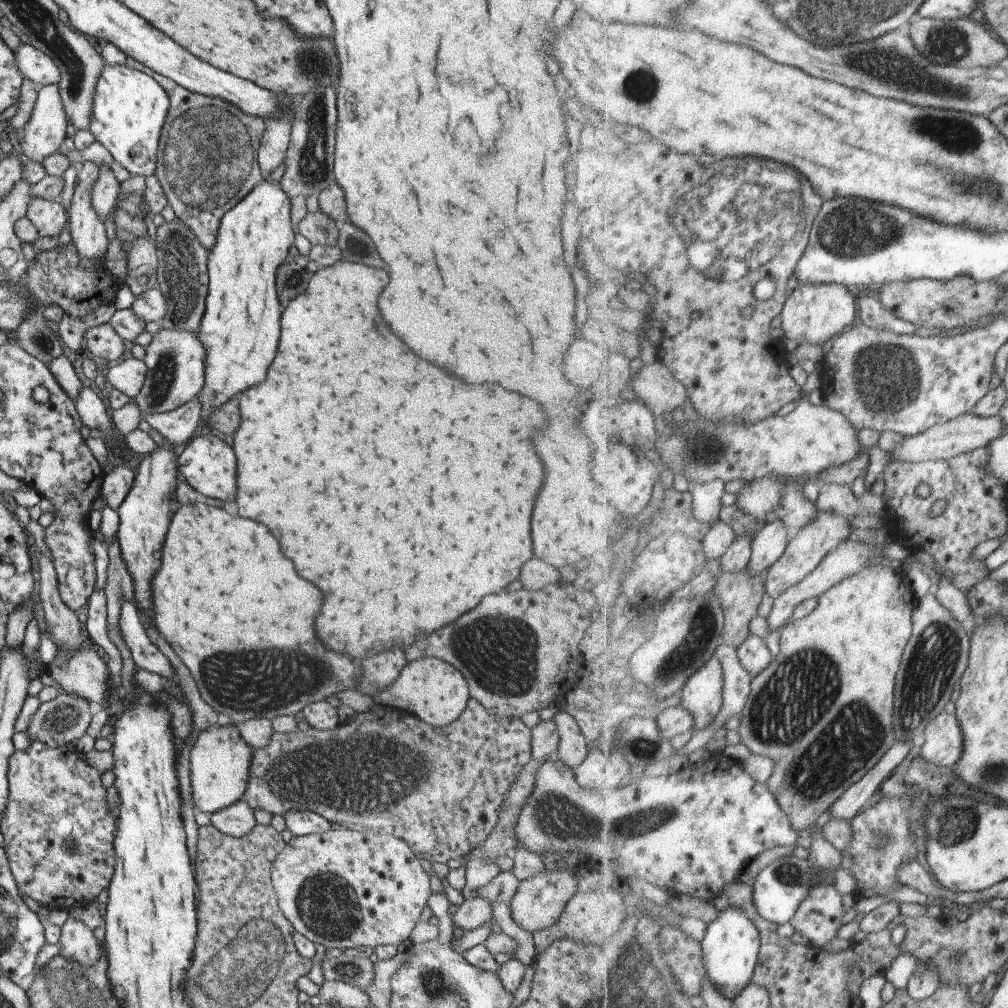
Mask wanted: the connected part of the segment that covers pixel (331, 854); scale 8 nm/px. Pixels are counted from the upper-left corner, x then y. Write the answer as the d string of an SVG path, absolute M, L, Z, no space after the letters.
M330 828L321 834L308 834L305 836L297 835L292 837L281 852L275 855L271 863L270 879L272 887L276 892L278 907L281 909L283 916L291 923L291 926L301 936L304 936L312 943L321 944L326 949L337 948L337 950L347 950L347 948L375 948L378 944L393 944L396 947L401 944L409 936L409 932L413 930L413 926L419 921L419 916L425 908L427 898L429 898L429 877L423 871L419 859L411 852L411 849L403 842L403 840L394 836L381 835L376 833L361 833L359 830L346 828Z

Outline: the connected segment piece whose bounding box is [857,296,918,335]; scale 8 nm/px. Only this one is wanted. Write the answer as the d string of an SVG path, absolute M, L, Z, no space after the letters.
M859 297L858 321L872 329L887 329L900 335L913 335L917 326L912 322L900 319L897 315L889 312L876 297Z

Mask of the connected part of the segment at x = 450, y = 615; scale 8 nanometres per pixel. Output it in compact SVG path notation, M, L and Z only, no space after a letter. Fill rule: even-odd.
M347 260L335 262L329 268L322 267L317 274L313 274L307 290L295 296L281 314L279 346L273 362L267 368L265 382L239 393L237 402L241 424L232 434L231 448L236 458L237 514L273 528L273 536L281 540L283 552L293 560L297 572L315 584L323 594L323 606L315 620L319 640L327 648L345 652L355 662L391 647L404 648L417 643L415 640L429 636L439 626L449 624L459 614L477 606L483 596L499 592L509 582L517 580L521 564L531 558L529 518L537 488L543 484L543 464L537 460L531 442L531 436L547 422L541 406L533 404L533 400L525 396L515 396L511 390L505 390L497 384L465 384L459 378L449 376L449 372L443 368L413 356L413 352L409 352L401 340L393 340L381 320L377 320L377 294L381 294L385 284L387 272Z

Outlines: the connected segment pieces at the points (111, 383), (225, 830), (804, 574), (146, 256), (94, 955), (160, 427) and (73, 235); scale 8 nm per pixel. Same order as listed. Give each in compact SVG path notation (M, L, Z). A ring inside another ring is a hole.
M130 357L106 371L107 386L116 388L133 400L145 380L146 372L143 361Z
M243 801L232 802L220 811L211 813L210 824L223 834L242 837L245 836L256 822L253 811Z
M819 511L818 517L812 523L791 537L786 553L765 572L766 594L776 600L791 587L795 587L796 584L811 575L824 558L851 535L853 529L849 526L848 521L849 519L845 517L837 517L830 512Z
M147 236L135 239L127 248L124 284L135 299L156 286L157 263L155 247Z
M70 914L60 926L58 942L58 955L83 967L92 967L102 957L102 948L93 933Z
M198 394L179 408L166 413L156 415L140 412L140 416L155 432L159 432L167 445L187 444L193 436L193 430L200 424L201 407L197 397Z
M91 161L84 162L77 168L77 186L72 193L69 207L65 210L70 242L79 257L89 260L103 257L107 246L103 223L90 201L90 190L97 180L97 171L97 165Z

